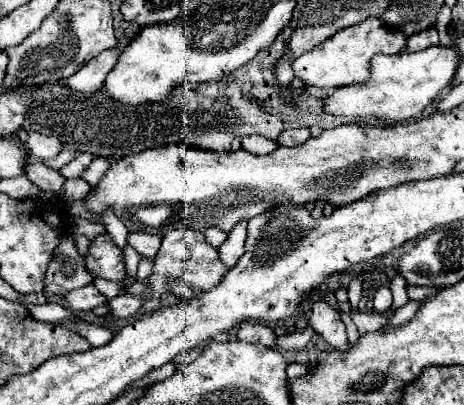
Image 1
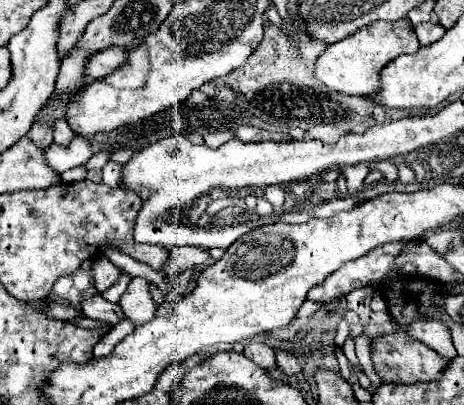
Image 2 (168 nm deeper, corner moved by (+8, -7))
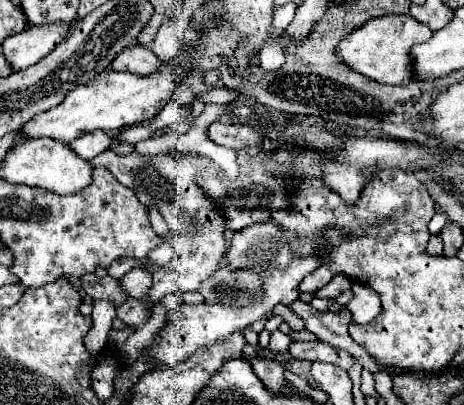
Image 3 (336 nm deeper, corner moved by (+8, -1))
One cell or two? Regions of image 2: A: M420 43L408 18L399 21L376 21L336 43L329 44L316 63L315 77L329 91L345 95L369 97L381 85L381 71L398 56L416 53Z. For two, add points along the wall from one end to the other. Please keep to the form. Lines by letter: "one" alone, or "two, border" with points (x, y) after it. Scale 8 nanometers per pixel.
A: one

